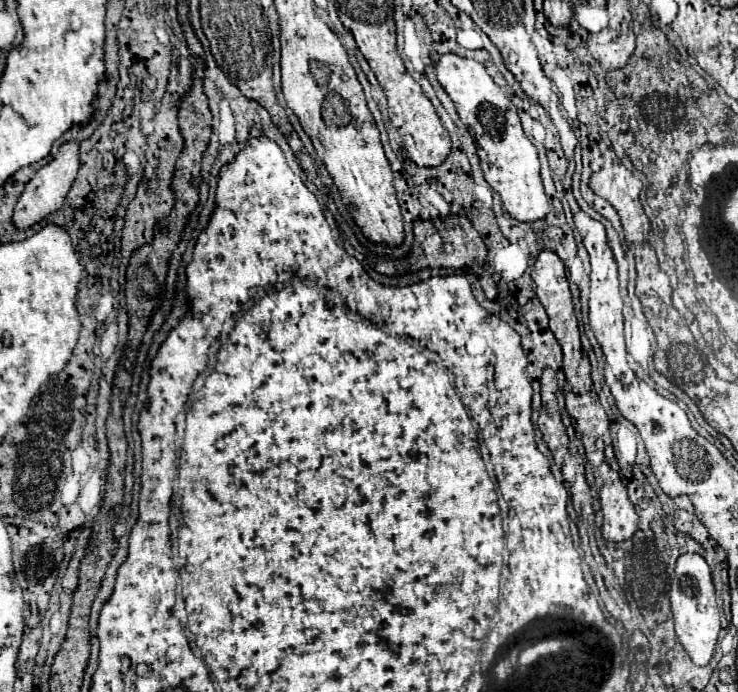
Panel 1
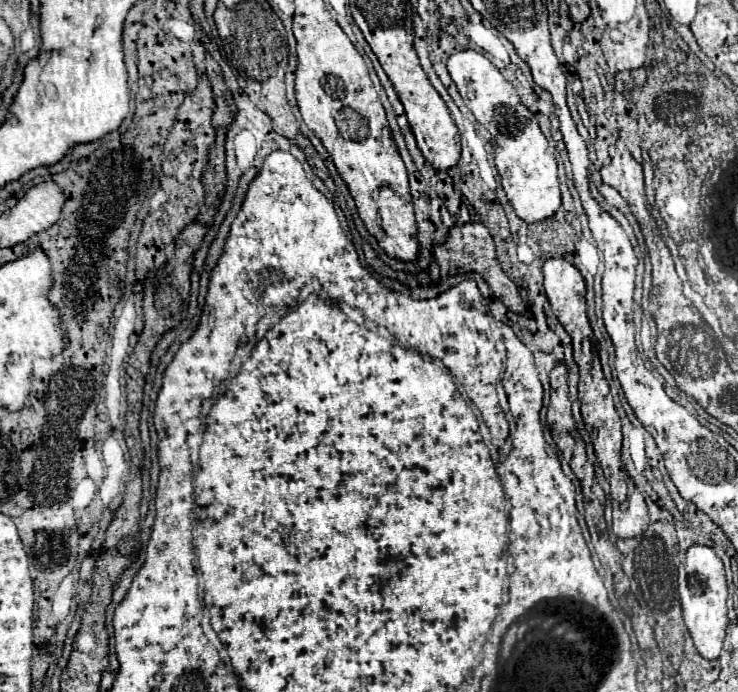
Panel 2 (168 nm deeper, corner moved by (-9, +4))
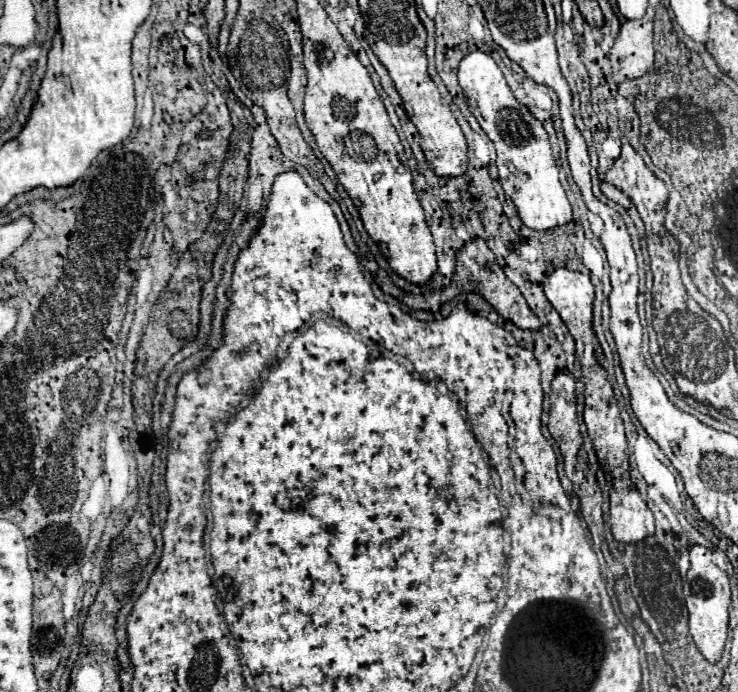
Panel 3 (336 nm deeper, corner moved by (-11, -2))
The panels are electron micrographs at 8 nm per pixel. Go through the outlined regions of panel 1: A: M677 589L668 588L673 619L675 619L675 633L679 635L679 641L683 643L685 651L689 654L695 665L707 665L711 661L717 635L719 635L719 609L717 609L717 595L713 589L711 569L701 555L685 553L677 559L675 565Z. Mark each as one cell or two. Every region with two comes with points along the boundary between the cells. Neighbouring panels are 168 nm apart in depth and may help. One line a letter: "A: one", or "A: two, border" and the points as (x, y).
A: one

